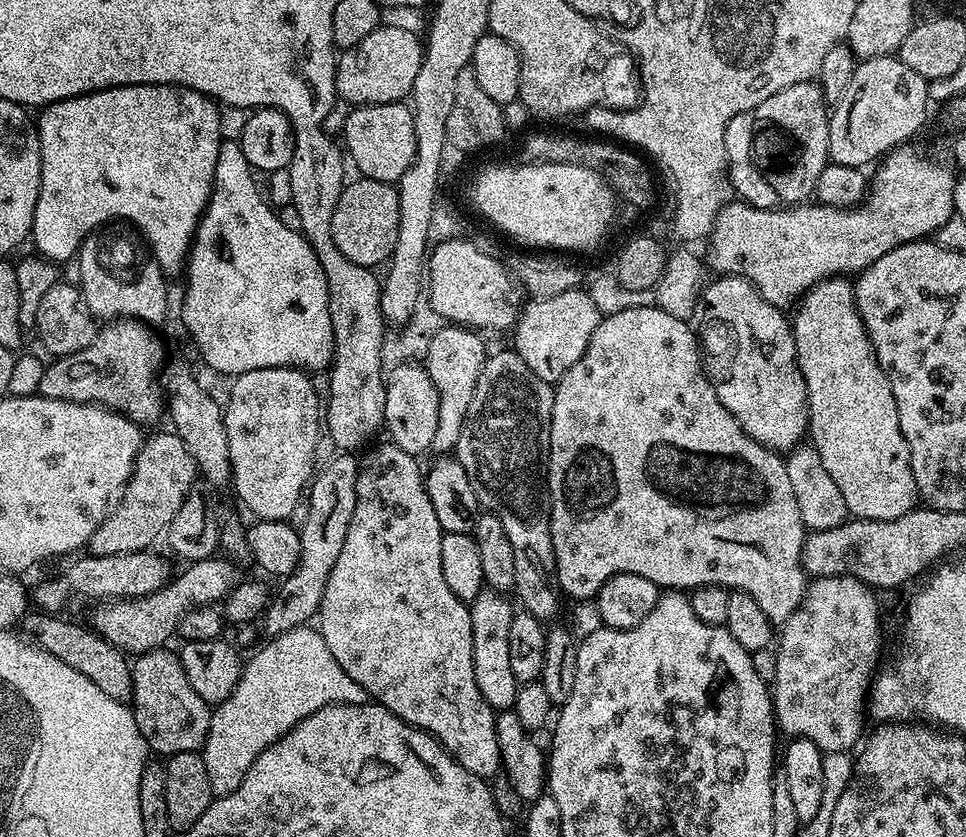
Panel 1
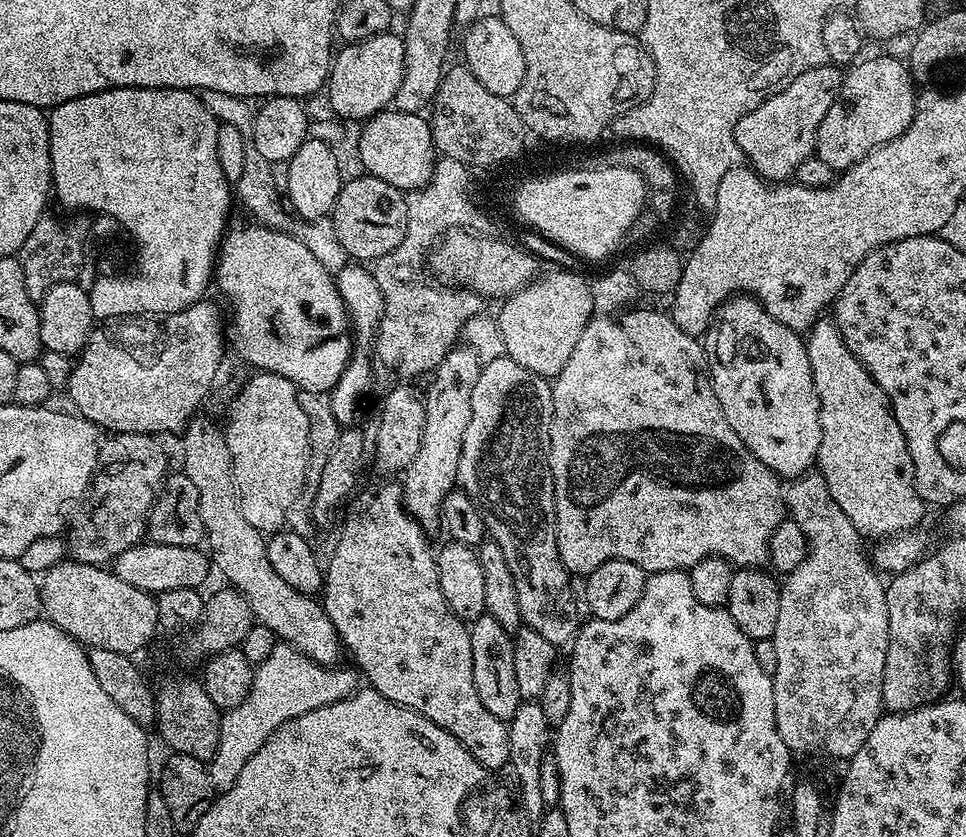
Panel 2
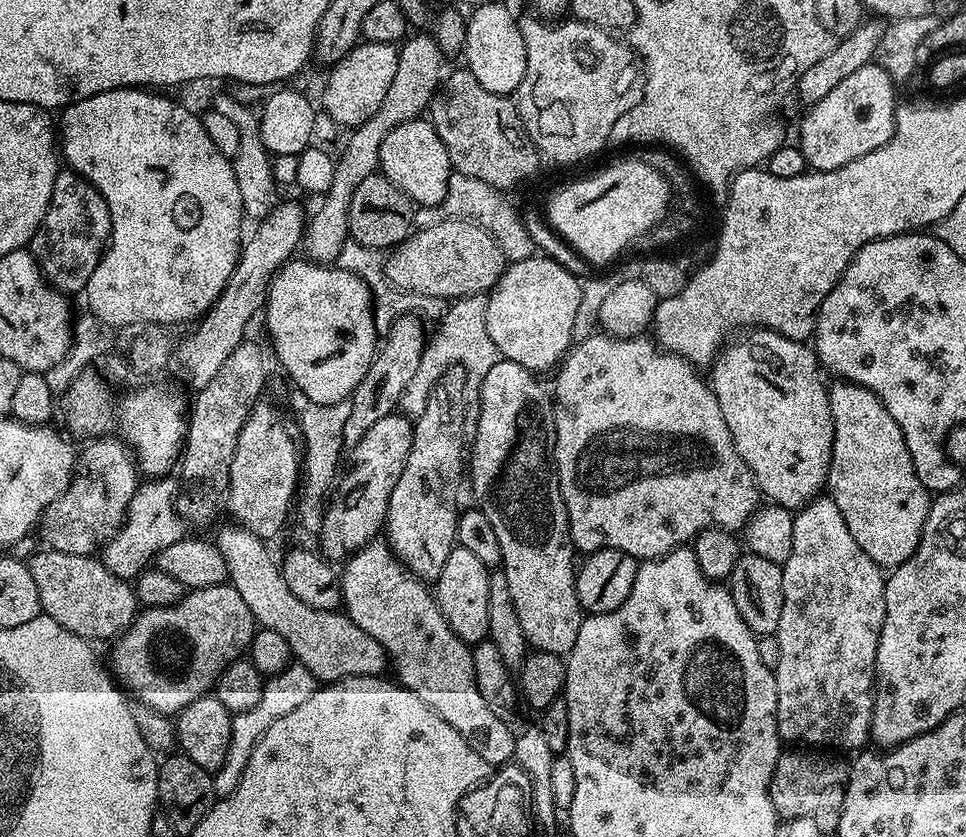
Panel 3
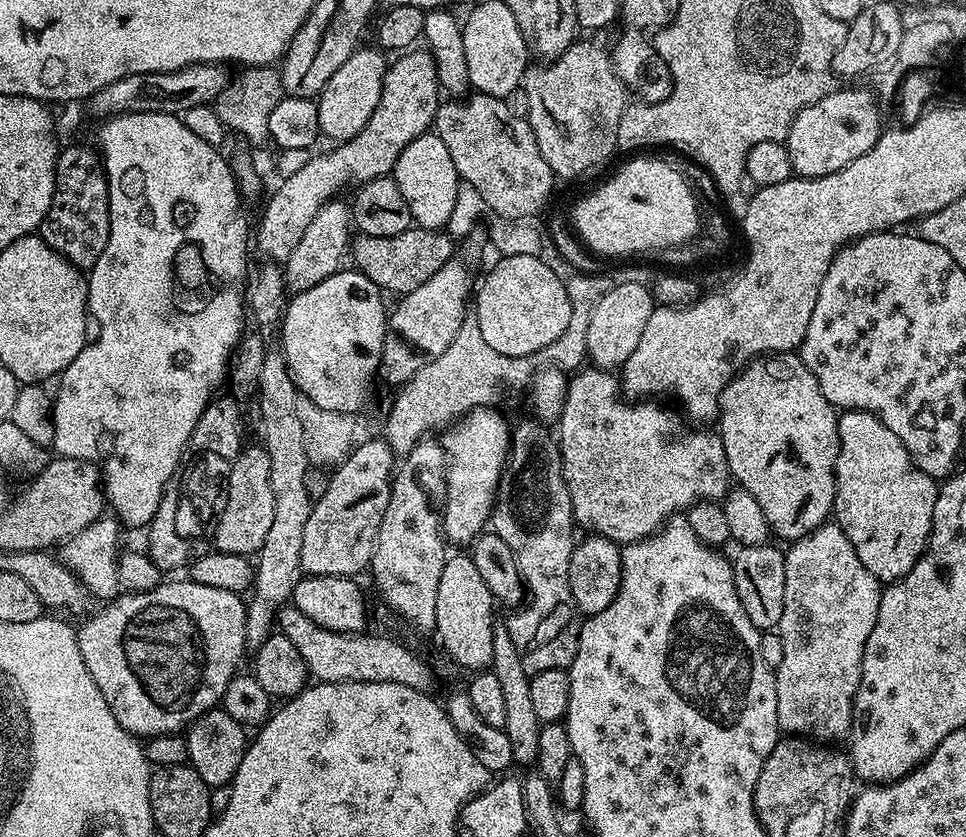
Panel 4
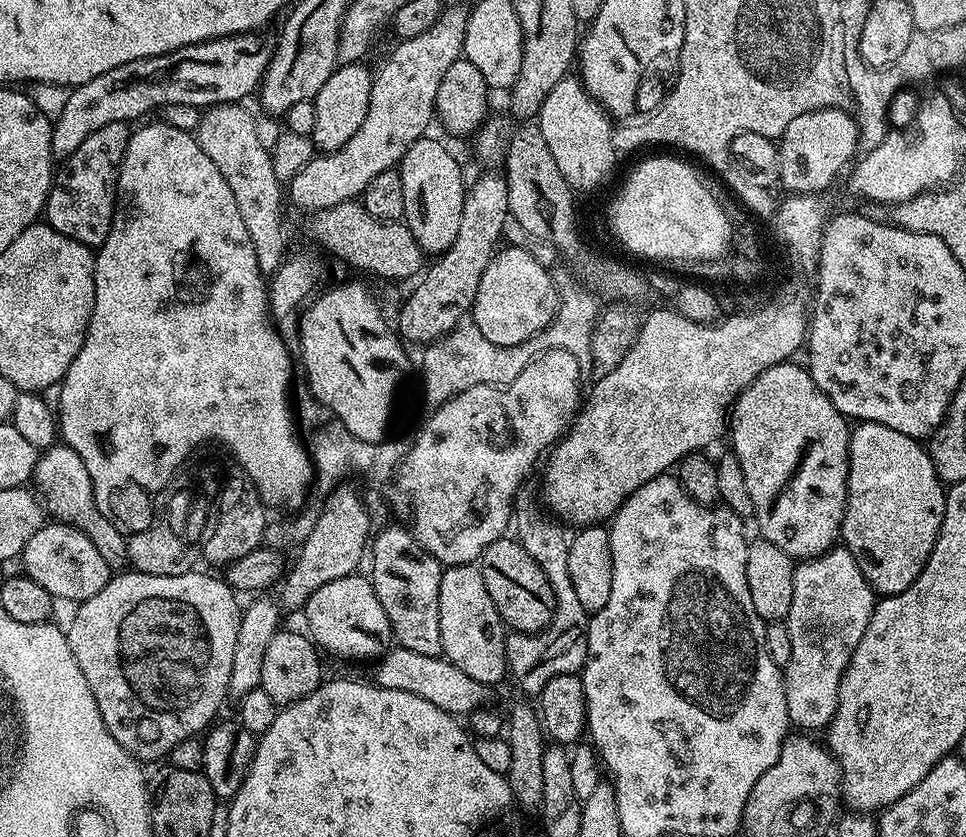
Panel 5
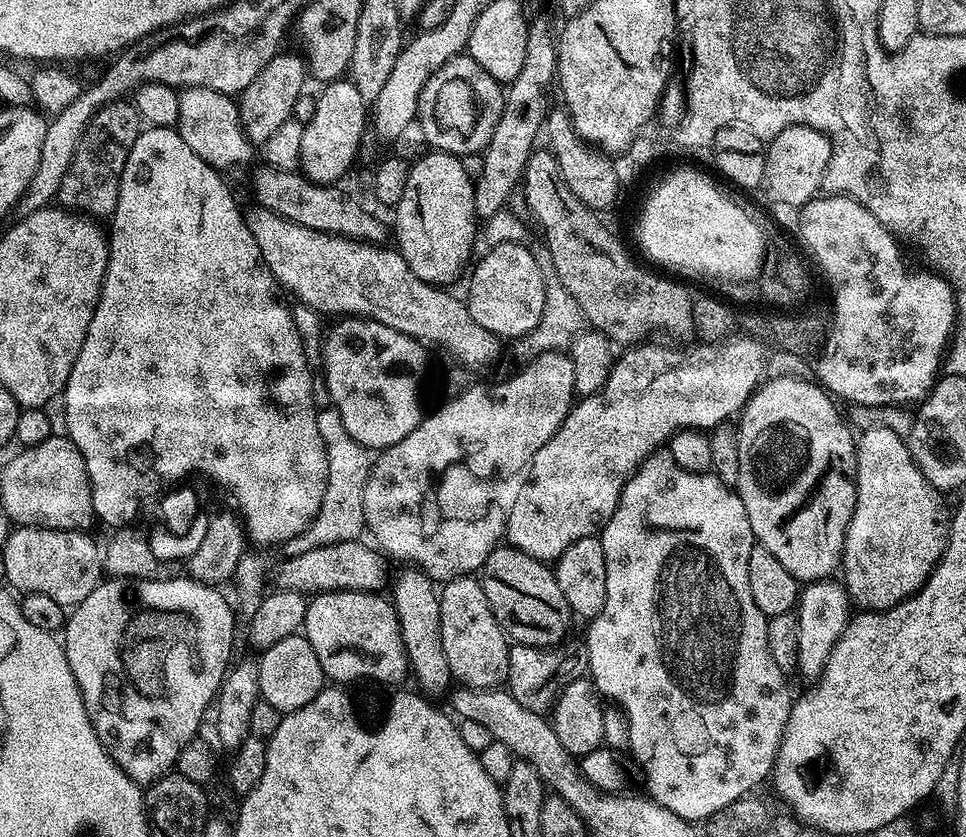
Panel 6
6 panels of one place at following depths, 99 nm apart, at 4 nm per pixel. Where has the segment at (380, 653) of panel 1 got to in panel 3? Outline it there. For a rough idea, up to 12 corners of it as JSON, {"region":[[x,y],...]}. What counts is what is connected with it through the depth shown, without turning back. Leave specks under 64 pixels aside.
{"region":[[383,539],[343,561],[348,619],[489,766],[516,736],[472,648]]}

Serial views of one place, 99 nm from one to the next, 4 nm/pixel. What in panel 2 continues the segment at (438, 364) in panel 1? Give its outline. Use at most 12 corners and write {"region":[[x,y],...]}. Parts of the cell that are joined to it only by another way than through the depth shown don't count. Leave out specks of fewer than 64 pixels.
{"region":[[453,346],[431,373],[404,509],[432,534],[458,484],[482,361]]}

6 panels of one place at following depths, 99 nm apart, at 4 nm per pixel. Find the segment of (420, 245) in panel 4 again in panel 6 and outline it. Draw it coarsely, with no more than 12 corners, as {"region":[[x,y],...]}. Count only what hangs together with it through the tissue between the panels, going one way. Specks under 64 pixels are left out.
{"region":[[261,167],[259,207],[365,244],[390,232],[340,186]]}

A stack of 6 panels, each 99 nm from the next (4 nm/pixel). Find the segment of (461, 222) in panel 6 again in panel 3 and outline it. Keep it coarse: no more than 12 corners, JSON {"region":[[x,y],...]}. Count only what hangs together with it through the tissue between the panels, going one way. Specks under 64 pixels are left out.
{"region":[[431,119],[382,138],[379,171],[435,209],[454,169]]}

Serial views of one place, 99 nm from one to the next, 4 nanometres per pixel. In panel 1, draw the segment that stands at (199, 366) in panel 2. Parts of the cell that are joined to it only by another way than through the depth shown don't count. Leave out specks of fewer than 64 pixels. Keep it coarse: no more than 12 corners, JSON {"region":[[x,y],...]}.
{"region":[[105,323],[55,357],[39,395],[98,404],[141,426],[166,408],[156,332]]}

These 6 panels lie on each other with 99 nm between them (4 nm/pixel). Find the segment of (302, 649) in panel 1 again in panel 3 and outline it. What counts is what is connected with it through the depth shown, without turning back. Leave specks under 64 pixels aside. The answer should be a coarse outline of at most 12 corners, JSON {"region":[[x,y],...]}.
{"region":[[295,662],[269,675],[258,706],[232,717],[226,762],[214,774],[229,796],[254,746],[314,694],[318,682]]}

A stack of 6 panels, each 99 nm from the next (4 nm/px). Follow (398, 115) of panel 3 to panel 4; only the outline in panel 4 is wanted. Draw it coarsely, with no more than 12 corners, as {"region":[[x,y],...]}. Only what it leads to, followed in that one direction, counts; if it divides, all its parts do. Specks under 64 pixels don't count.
{"region":[[333,198],[285,261],[289,293],[345,267],[354,225]]}

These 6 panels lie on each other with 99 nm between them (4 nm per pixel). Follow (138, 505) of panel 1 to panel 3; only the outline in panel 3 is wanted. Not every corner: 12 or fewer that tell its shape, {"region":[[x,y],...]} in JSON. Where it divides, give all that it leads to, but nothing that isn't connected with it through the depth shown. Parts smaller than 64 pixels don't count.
{"region":[[123,439],[79,449],[72,483],[40,517],[51,551],[91,556],[136,498]]}

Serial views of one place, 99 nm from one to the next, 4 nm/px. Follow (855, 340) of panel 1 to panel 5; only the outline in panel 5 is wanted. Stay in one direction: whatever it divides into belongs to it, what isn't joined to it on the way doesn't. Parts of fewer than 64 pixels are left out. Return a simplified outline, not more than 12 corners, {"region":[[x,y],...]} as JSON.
{"region":[[846,440],[842,544],[881,597],[922,574],[946,488],[921,441]]}

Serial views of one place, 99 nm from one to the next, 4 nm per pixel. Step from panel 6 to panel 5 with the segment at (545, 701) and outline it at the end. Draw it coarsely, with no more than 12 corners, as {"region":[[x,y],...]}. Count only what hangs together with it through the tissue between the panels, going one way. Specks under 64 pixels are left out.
{"region":[[516,493],[511,527],[556,603],[543,632],[506,639],[510,676],[538,694],[576,674],[590,614],[570,582],[569,533],[537,493]]}

